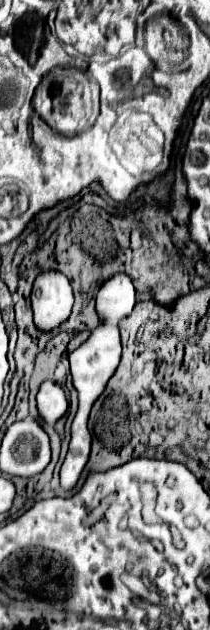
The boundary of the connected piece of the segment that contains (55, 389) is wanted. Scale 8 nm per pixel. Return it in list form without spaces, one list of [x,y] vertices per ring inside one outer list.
[[[53,380],[43,382],[37,394],[37,408],[39,414],[45,418],[45,422],[57,422],[69,408],[63,388]]]

